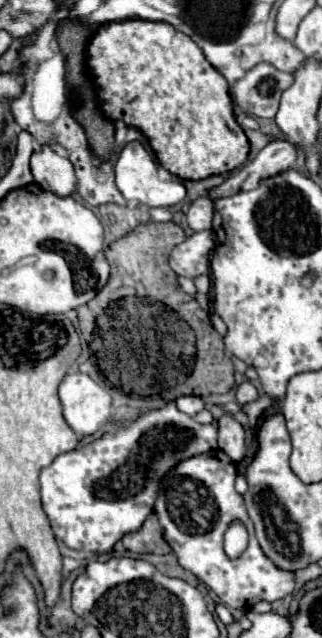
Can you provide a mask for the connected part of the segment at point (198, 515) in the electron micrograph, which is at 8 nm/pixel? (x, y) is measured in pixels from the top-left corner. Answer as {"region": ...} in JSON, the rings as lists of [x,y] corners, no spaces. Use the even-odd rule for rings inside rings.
{"region":[[[222,452],[194,456],[178,464],[160,486],[154,512],[164,526],[164,538],[168,540],[172,552],[178,556],[178,562],[184,570],[192,572],[202,580],[218,598],[236,610],[248,612],[256,602],[282,600],[294,590],[294,572],[278,568],[260,548],[252,520],[248,518],[244,498],[234,490],[236,466]],[[232,520],[242,520],[250,532],[248,548],[238,558],[228,558],[224,552],[224,530]]]}

